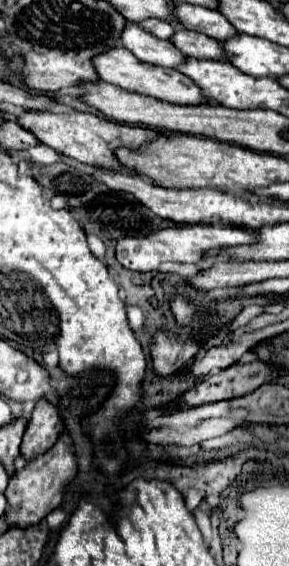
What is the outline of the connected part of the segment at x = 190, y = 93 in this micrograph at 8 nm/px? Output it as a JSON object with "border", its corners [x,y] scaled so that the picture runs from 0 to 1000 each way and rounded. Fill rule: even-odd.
{"border":[[[401,81],[388,88],[339,95],[325,102],[325,124],[332,124],[339,138],[360,145],[381,145],[429,159],[505,166],[505,170],[526,170],[526,173],[547,173],[567,180],[602,180],[602,184],[713,180],[692,155],[651,134],[623,131],[616,124],[561,124],[554,117],[519,117],[512,110],[478,110],[478,102],[464,102],[464,95],[450,95],[450,88],[436,88],[429,81]]]}

